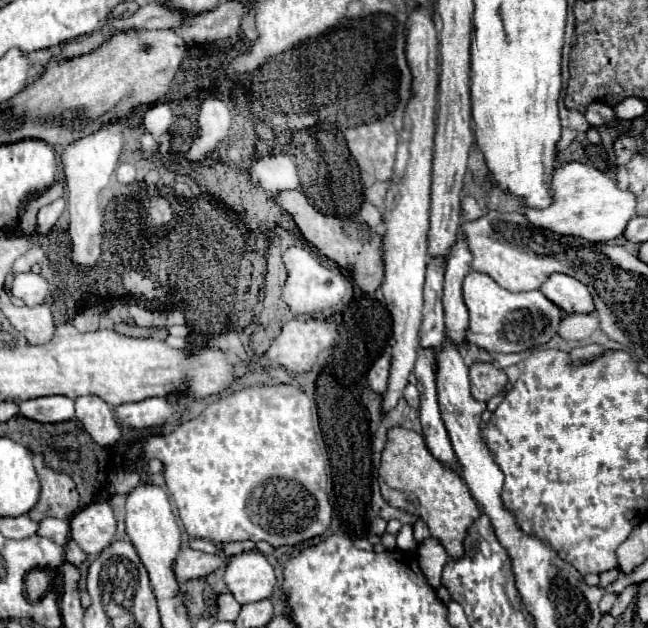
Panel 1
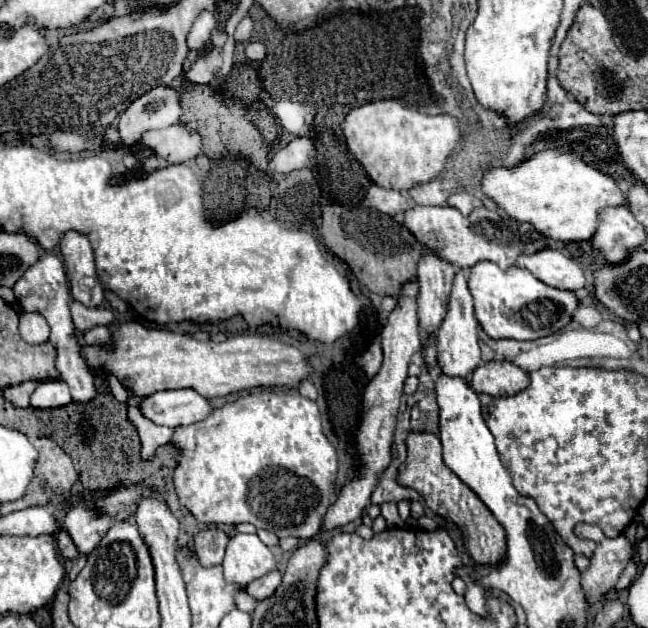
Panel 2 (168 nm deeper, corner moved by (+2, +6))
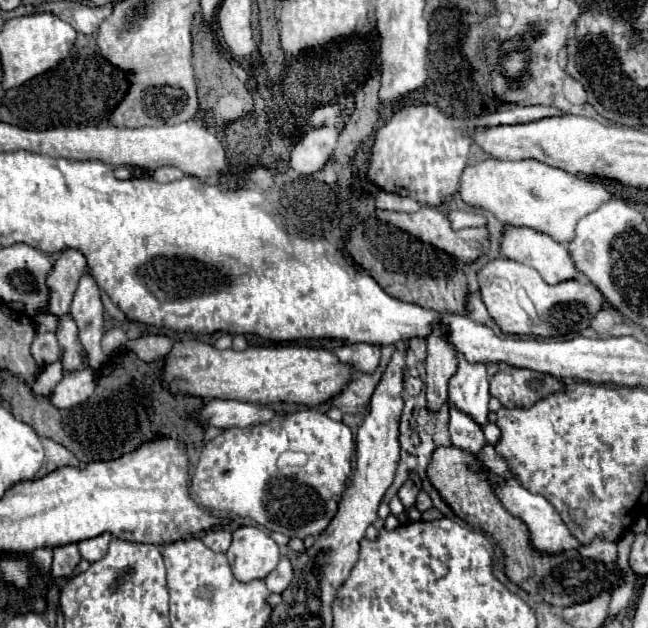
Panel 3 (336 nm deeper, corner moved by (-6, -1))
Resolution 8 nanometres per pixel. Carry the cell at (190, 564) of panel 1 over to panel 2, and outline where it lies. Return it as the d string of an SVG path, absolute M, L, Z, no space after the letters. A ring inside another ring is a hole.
M202 529L194 537L194 553L200 565L220 565L224 559L224 549L228 543L228 535L224 529Z

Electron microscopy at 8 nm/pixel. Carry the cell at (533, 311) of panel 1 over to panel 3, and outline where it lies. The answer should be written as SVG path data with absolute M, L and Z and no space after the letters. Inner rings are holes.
M494 258L484 264L478 272L478 284L490 316L506 334L534 334L542 338L578 334L590 326L604 304L602 292L590 282L572 278L550 286L534 268L508 258Z

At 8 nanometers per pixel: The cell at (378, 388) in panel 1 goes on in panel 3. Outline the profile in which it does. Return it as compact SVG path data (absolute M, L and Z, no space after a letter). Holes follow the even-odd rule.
M344 344L336 350L342 362L352 364L358 372L374 372L380 362L380 346L372 344Z

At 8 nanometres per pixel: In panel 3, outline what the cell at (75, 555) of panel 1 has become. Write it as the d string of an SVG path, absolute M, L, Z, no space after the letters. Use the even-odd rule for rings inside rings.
M66 544L54 548L54 560L52 560L52 576L66 578L72 574L76 564L80 562L80 552L76 544Z

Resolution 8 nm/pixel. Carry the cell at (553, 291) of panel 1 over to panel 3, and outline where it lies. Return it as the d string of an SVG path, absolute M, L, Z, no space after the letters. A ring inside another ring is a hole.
M504 224L504 232L502 232L502 240L500 240L500 248L502 248L502 254L510 260L516 260L516 262L522 262L522 264L528 264L532 266L534 270L538 270L538 274L548 282L548 284L558 284L562 280L570 280L570 278L576 278L578 276L578 270L568 254L568 250L552 240L548 234L544 232L538 232L538 230L532 230L528 226L512 226L512 224Z

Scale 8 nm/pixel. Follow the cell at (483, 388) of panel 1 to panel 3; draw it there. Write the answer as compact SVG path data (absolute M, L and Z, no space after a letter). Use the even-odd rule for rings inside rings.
M502 366L490 380L490 394L496 396L504 408L530 408L544 396L562 390L562 380L514 366Z

